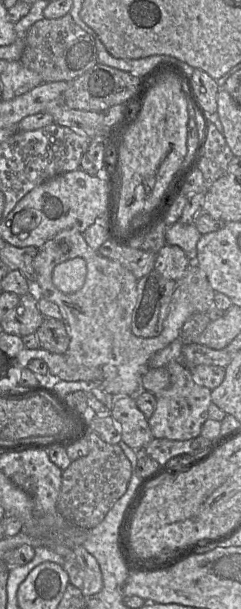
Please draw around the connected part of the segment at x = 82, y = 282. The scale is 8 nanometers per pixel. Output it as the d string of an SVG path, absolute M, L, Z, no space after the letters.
M77 229L62 230L46 241L34 258L33 267L36 272L36 281L32 290L39 298L55 303L62 314L62 321L70 337L68 349L64 354L68 364L101 369L103 379L99 389L113 397L135 396L138 392L144 391L141 390L141 379L147 370L152 369L147 368L149 359L179 337L183 324L191 315L206 313L214 305L215 291L211 288L206 274L198 265L191 263L185 275L177 281L161 332L155 337L141 338L131 331L131 317L138 296L138 279L119 262L108 259L91 249L83 233Z

